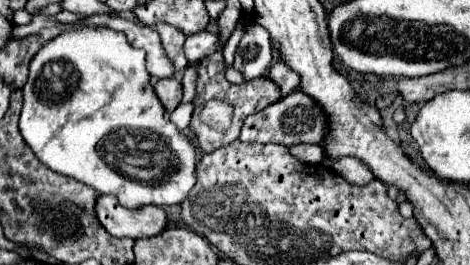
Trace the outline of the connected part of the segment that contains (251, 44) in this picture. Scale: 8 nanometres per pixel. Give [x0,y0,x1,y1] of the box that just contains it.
[234,23,272,81]

